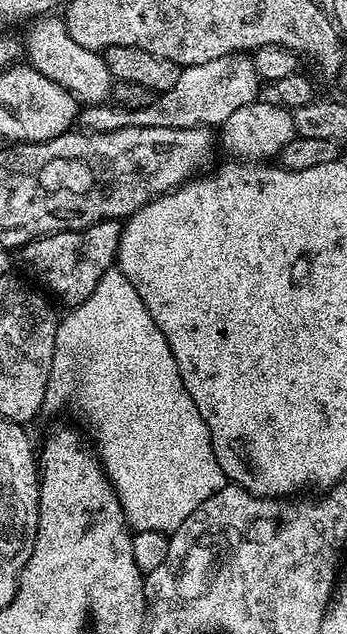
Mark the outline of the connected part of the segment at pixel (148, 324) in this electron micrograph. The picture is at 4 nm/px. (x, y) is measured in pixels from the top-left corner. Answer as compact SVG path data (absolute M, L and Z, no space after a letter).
M119 267L107 269L102 279L98 279L94 295L65 313L68 314L59 318L43 408L49 411L69 405L96 432L96 456L122 503L129 530L171 535L210 495L224 488L226 478L222 467L218 467L206 423L182 383L170 343L158 331L158 323L150 319L146 303L142 303L138 291L134 291L130 279L122 275Z

